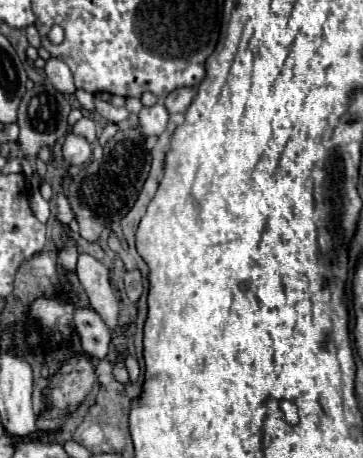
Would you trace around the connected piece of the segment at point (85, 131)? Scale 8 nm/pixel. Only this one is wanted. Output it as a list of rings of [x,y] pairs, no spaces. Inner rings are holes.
[[[87,118],[79,120],[79,122],[71,128],[71,132],[75,132],[75,134],[79,134],[79,136],[87,138],[87,142],[91,142],[91,144],[97,140],[97,138],[93,136],[93,134],[95,134],[95,126],[93,126],[93,122],[91,122],[91,120],[87,120]]]

